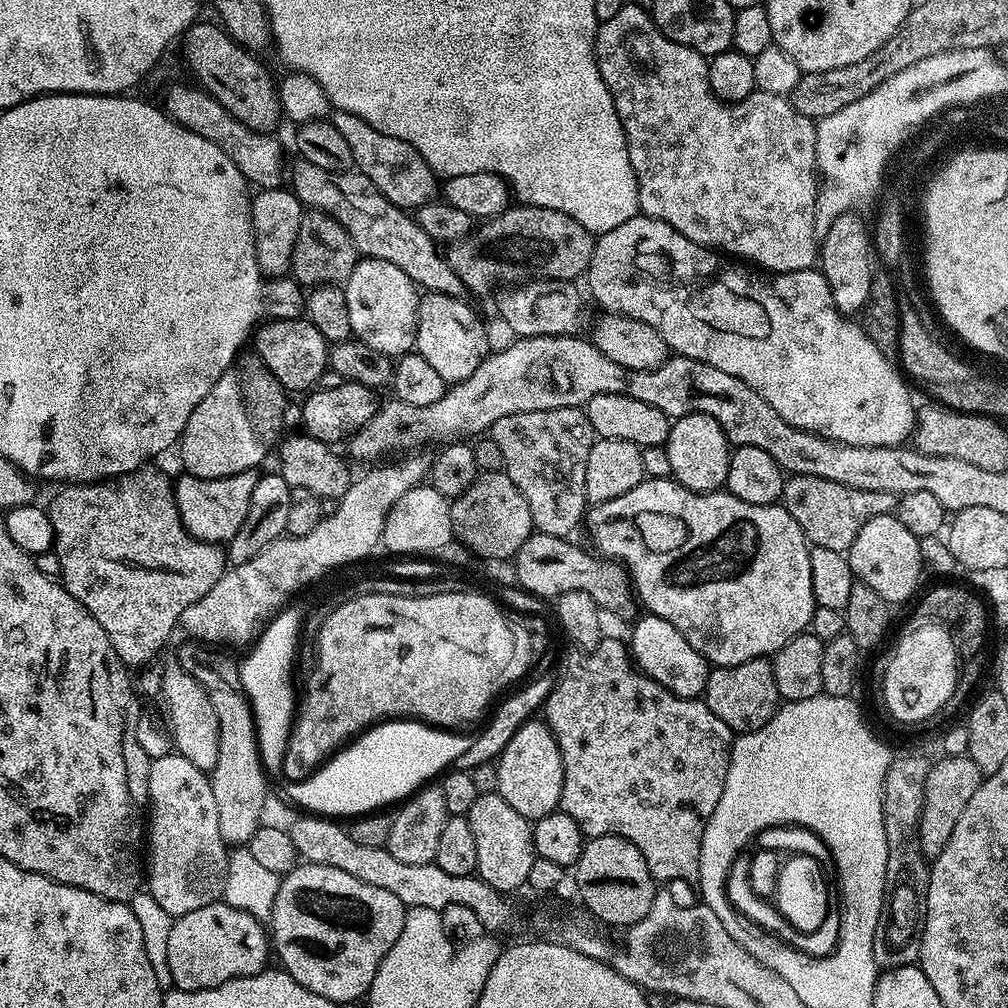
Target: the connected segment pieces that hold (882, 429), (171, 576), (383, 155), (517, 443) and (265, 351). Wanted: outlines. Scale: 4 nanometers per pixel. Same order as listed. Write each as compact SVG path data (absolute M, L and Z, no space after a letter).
M638 214L634 218L630 218L630 222L622 222L622 226L614 226L614 230L603 233L595 241L592 257L588 263L586 281L588 280L588 288L592 291L593 298L604 307L601 309L605 313L629 316L638 322L646 322L646 326L654 326L654 330L658 330L658 334L662 334L662 338L675 355L694 358L698 362L706 362L717 370L723 370L725 374L734 374L734 378L742 378L742 382L746 382L746 386L750 386L750 390L762 394L762 398L766 398L766 402L770 402L770 406L774 406L774 410L778 410L778 414L783 420L790 422L790 426L850 446L870 446L871 448L890 446L894 448L903 445L916 426L916 408L914 403L912 404L912 396L908 393L907 386L904 385L905 377L897 371L893 361L882 356L882 352L878 350L877 346L874 346L874 342L870 340L859 323L855 321L853 323L850 321L853 319L845 318L837 310L824 273L811 267L801 272L778 272L772 275L765 274L760 270L753 270L748 266L732 269L728 263L730 260L727 255L711 248L704 248L701 244L690 242L690 238L678 234L678 230L674 230L674 226L653 216Z
M156 466L135 468L133 472L113 476L111 480L97 480L90 484L69 484L61 487L61 492L49 504L46 504L46 511L50 522L54 526L54 534L56 535L54 550L64 567L62 573L64 589L99 622L102 630L106 630L106 634L110 638L110 646L114 646L118 658L132 670L135 670L139 664L150 663L155 658L156 651L171 638L172 631L174 633L177 631L182 610L186 610L186 606L198 602L198 598L205 596L214 586L214 582L218 582L218 578L226 570L225 549L221 545L208 544L204 540L196 540L188 535L182 518L178 514L176 490L173 481L171 479L168 481L166 473L159 472L158 469L152 467Z
M333 111L330 119L350 146L355 171L370 178L370 182L374 182L376 189L387 200L405 210L415 210L437 199L438 173L428 165L426 158L422 158L422 154L418 154L418 150L414 150L414 146L410 146L410 142L382 134L382 130L374 130L374 126L362 122L362 118L349 112Z
M559 408L558 410L534 410L526 414L506 414L506 418L498 418L490 429L490 438L498 442L502 450L503 472L510 482L518 486L522 498L526 498L526 506L530 506L530 518L533 529L551 536L571 537L576 527L581 527L589 507L586 494L586 461L590 459L592 443L598 439L590 426L587 411L579 408Z
M306 318L269 319L255 329L254 344L255 340L255 355L289 393L307 393L313 386L319 385L320 375L329 371L328 349L330 345Z

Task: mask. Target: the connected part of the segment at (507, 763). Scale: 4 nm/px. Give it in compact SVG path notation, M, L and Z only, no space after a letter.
M531 718L521 725L520 729L510 738L510 742L495 761L498 770L498 786L496 791L518 814L533 822L546 814L557 811L562 794L562 754L554 737L552 729L540 718Z

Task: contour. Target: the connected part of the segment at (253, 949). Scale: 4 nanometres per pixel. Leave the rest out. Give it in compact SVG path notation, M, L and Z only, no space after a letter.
M217 902L173 919L166 958L172 983L179 991L206 990L239 976L253 976L269 967L270 936L265 925L246 910Z

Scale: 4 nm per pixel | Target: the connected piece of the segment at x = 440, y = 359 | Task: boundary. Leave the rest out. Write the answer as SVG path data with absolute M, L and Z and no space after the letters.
M425 291L418 306L416 323L416 347L434 371L451 386L470 378L474 370L485 360L490 351L488 332L480 321L480 316L460 296L448 296L444 292Z

